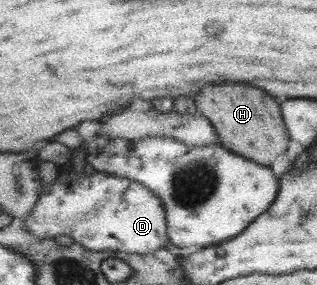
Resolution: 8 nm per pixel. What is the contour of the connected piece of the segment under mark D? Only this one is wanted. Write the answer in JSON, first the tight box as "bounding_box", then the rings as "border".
{"bounding_box":[25,166,169,254],"border":[[[60,166],[56,182],[44,183],[37,207],[27,216],[25,223],[27,229],[41,239],[56,238],[58,234],[63,234],[93,251],[119,250],[130,254],[150,254],[164,247],[169,239],[165,203],[145,184],[89,169],[74,177],[72,167],[66,174],[64,167]]]}

